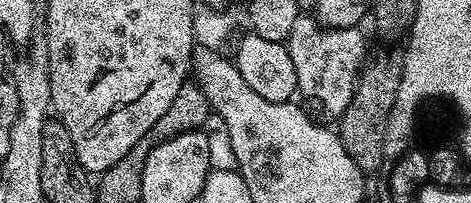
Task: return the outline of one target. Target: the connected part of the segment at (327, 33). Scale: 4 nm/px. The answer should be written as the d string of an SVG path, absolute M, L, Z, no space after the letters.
M302 16L294 24L286 45L297 72L299 97L304 97L303 105L313 115L340 120L351 104L369 57L368 42L361 30L355 26L345 30L325 28L312 16Z

